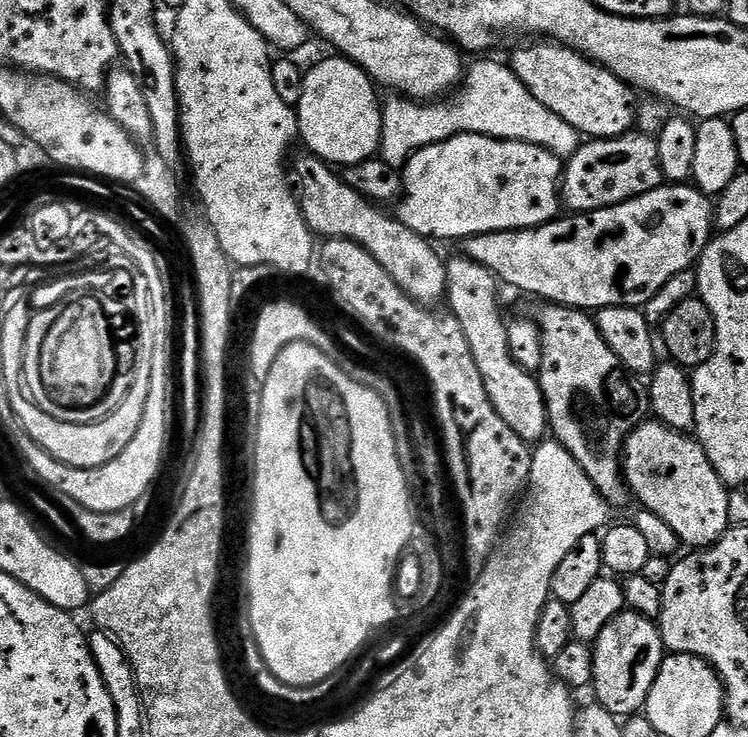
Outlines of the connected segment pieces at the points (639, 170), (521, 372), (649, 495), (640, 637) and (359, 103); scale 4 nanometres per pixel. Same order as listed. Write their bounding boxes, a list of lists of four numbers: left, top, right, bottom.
[[562,130,665,214],[446,254,549,442],[622,418,730,550],[592,610,666,718],[295,54,382,166]]

